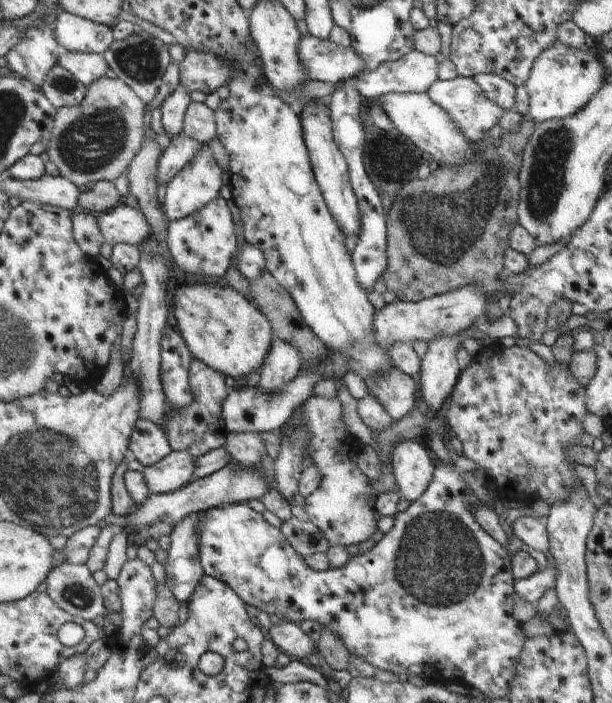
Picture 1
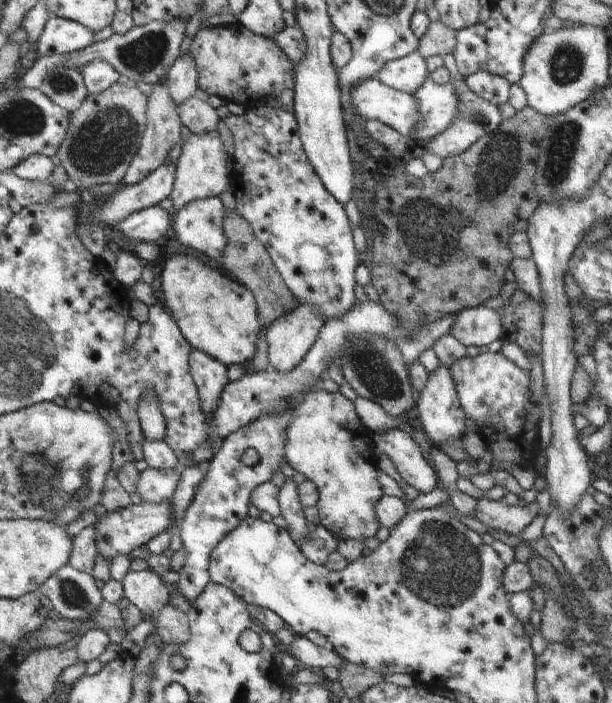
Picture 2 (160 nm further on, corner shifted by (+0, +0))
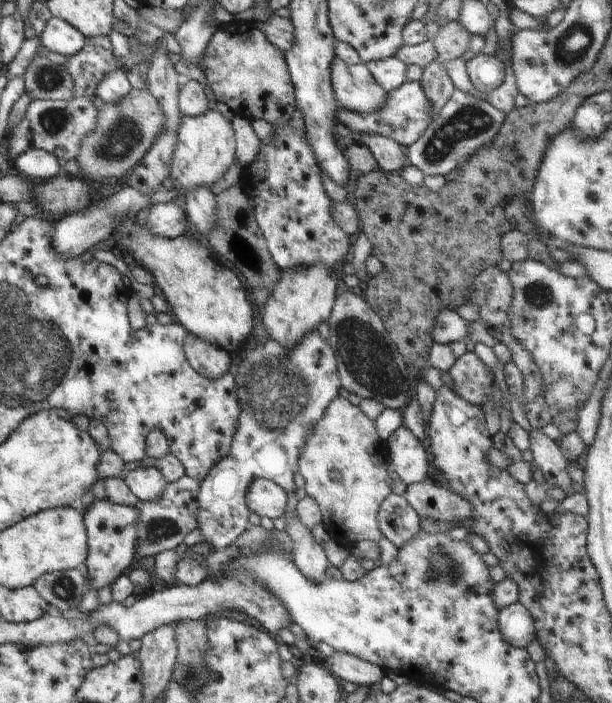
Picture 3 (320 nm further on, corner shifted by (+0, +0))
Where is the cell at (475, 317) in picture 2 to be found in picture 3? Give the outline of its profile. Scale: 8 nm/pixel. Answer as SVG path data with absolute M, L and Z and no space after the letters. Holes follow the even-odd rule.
M442 309L433 320L433 342L445 345L462 339L468 340L467 322L454 309Z

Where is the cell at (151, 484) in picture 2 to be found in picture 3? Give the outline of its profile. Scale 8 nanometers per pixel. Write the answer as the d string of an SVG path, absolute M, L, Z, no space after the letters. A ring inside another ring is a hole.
M145 465L125 473L124 482L142 503L163 495L168 484L156 468Z

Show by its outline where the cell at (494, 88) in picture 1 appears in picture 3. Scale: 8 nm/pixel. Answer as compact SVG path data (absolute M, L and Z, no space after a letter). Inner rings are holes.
M483 52L471 55L467 57L465 65L476 92L490 92L504 82L505 64L496 55Z

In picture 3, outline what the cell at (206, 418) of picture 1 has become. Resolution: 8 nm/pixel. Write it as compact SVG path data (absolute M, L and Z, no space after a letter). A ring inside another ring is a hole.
M188 333L184 339L183 350L189 366L201 376L216 379L229 373L231 354L210 341Z

